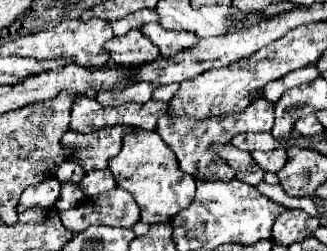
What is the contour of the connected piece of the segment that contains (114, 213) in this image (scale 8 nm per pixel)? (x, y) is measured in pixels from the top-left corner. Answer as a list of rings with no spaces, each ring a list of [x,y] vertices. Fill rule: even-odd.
[[[115,187],[109,193],[89,197],[81,205],[63,211],[61,221],[73,235],[85,231],[89,225],[111,225],[129,229],[139,221],[139,205],[127,191]]]

